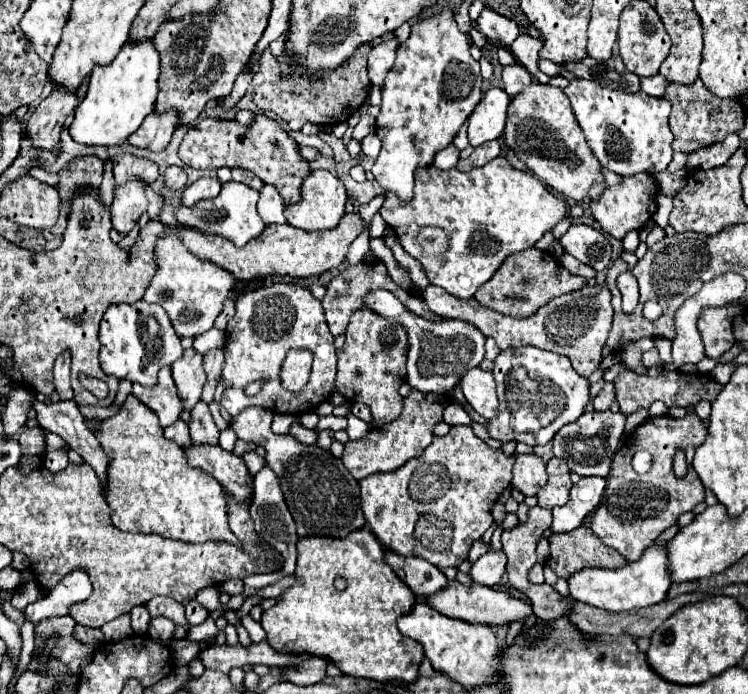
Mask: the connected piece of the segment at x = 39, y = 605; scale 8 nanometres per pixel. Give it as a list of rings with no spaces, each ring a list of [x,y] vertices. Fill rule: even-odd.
[[[72,571],[56,585],[54,591],[30,603],[24,609],[24,615],[32,625],[38,625],[42,619],[68,615],[68,605],[86,600],[91,593],[92,584],[88,575],[82,571]]]

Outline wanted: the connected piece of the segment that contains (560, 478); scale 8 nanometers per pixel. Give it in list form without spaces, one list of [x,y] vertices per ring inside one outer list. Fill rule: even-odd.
[[[552,457],[546,463],[548,471],[548,483],[538,491],[538,505],[540,507],[560,507],[566,505],[570,499],[570,489],[572,489],[572,479],[570,479],[570,469],[566,461]]]

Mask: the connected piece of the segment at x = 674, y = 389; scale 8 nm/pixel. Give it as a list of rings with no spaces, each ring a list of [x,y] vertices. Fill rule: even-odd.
[[[624,363],[620,369],[620,375],[616,377],[616,399],[620,403],[620,411],[624,415],[630,415],[638,409],[648,409],[654,401],[666,403],[666,407],[688,407],[696,405],[700,399],[714,401],[714,397],[720,393],[722,385],[718,385],[714,379],[708,379],[708,375],[702,373],[682,373],[682,371],[662,371],[658,377],[650,375],[638,375],[630,371]]]

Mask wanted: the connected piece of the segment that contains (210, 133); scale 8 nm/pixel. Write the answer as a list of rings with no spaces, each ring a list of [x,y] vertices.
[[[254,115],[254,123],[250,127],[216,117],[202,119],[196,127],[188,129],[180,145],[180,159],[194,169],[248,169],[264,183],[274,185],[286,205],[294,205],[302,199],[302,181],[310,173],[310,161],[300,155],[296,139],[292,139],[278,121],[268,119],[266,115]]]

